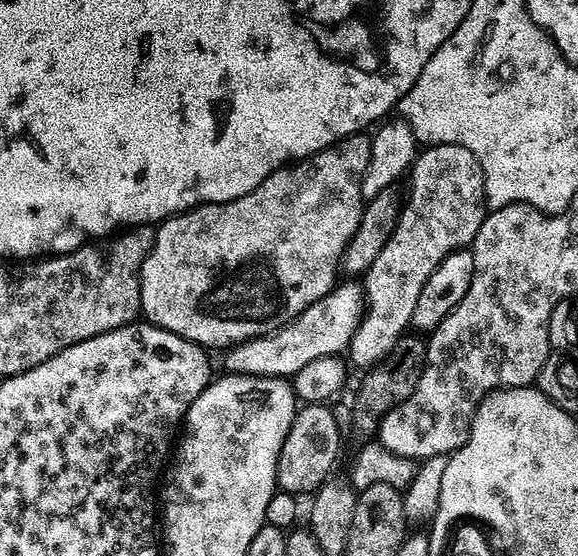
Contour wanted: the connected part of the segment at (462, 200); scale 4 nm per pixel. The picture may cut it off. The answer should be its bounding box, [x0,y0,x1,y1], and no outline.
[347,144,487,368]

